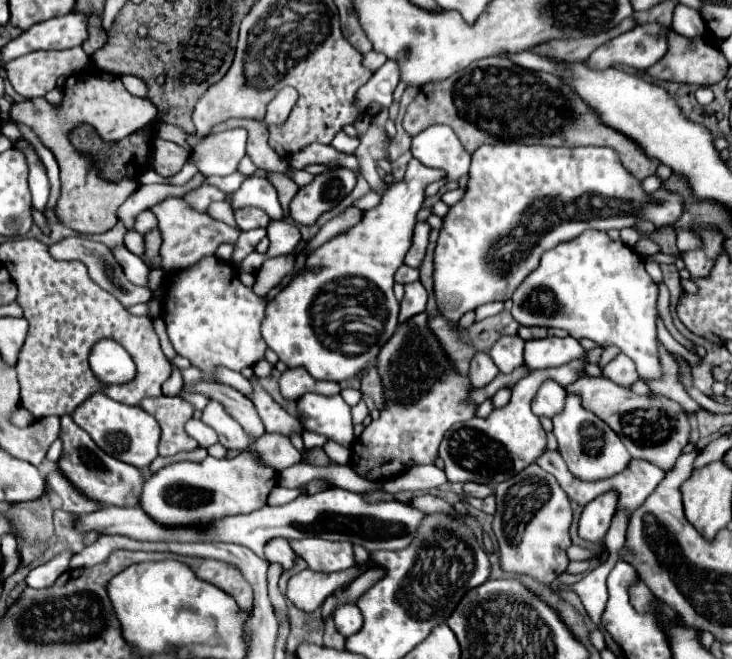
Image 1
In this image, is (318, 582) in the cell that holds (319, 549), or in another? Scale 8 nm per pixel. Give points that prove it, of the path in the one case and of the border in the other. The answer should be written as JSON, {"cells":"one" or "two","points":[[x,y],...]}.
{"cells":"two","points":[[306,567],[310,568],[312,571],[315,572],[330,574],[333,572],[345,571],[350,569],[350,567],[354,566]]}

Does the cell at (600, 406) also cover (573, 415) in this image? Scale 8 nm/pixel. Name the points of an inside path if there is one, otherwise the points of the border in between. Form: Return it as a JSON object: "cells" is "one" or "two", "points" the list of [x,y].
{"cells":"two","points":[[567,394],[578,396],[582,402],[583,410],[592,412],[604,423],[607,423],[635,458]]}

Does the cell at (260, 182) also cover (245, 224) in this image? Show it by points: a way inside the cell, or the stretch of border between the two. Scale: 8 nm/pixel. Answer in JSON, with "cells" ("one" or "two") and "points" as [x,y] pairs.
{"cells":"two","points":[[234,212],[238,212],[240,209],[244,209],[247,207],[255,207],[258,209],[262,209],[264,213],[267,213],[270,216],[271,220]]}

